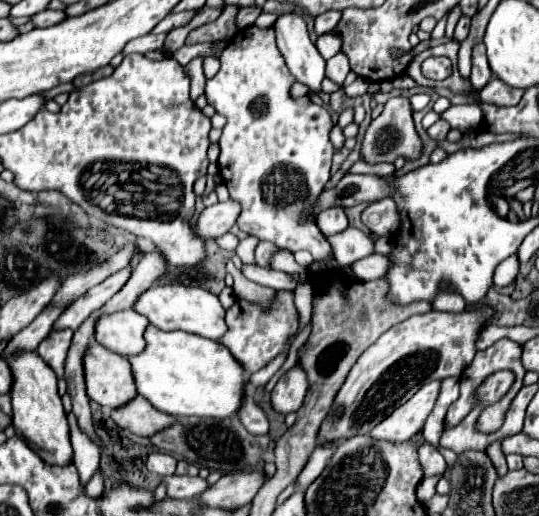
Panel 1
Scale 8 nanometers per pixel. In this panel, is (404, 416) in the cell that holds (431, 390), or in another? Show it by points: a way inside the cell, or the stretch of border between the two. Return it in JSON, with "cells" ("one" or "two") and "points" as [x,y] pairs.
{"cells":"one","points":[[416,401]]}

